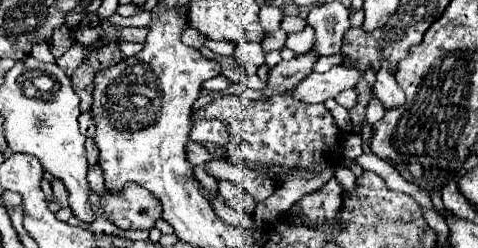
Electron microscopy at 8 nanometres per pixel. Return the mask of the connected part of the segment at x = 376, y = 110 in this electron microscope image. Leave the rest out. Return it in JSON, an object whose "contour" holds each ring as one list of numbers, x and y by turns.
{"contour":[[373,96,373,100,369,102,369,106,367,106,367,124,369,126,373,126,375,122,379,122,381,118,383,118,383,114,385,114,385,108,377,102,377,98]]}

